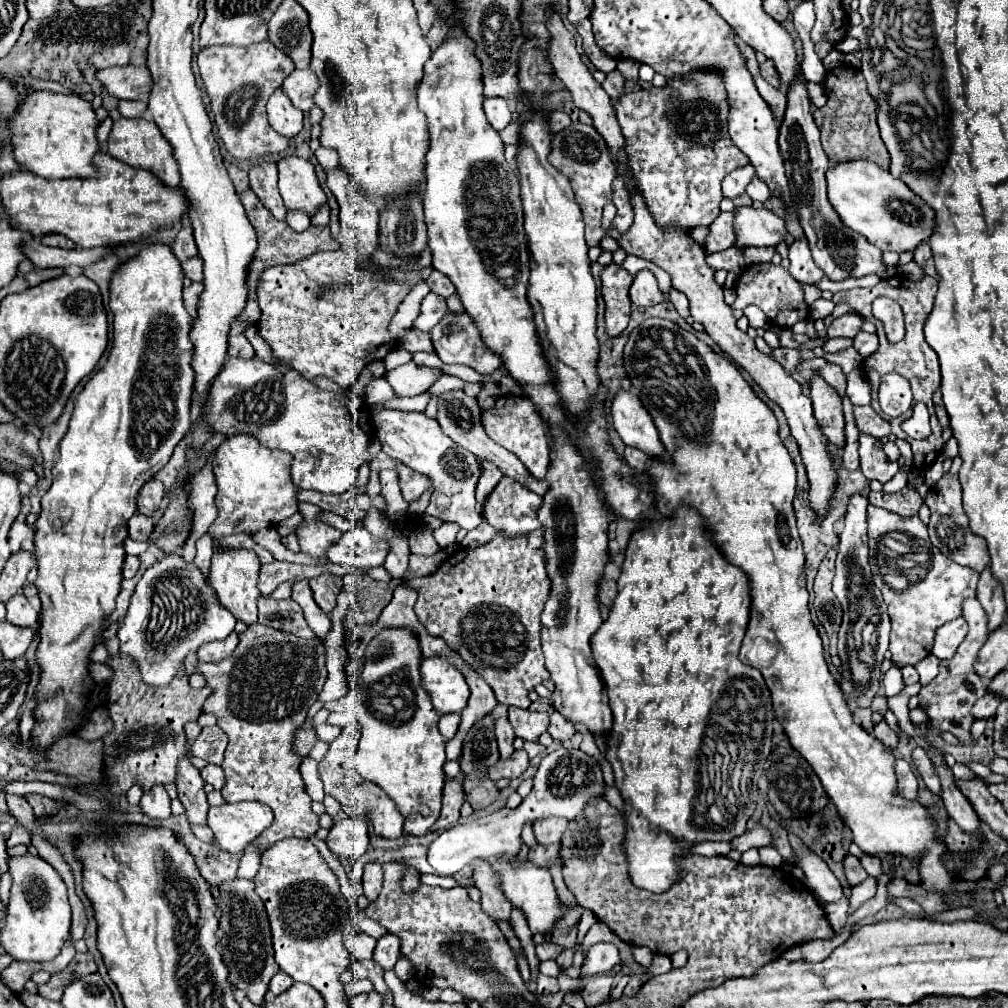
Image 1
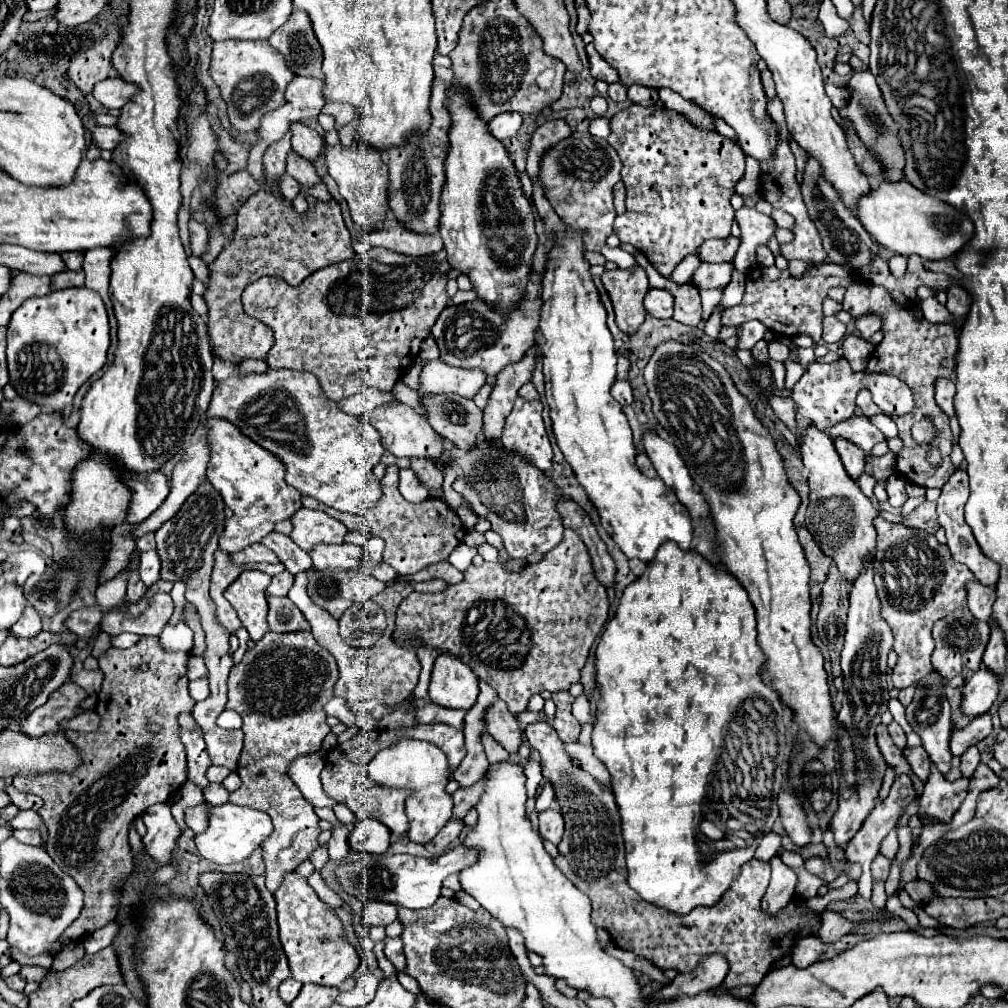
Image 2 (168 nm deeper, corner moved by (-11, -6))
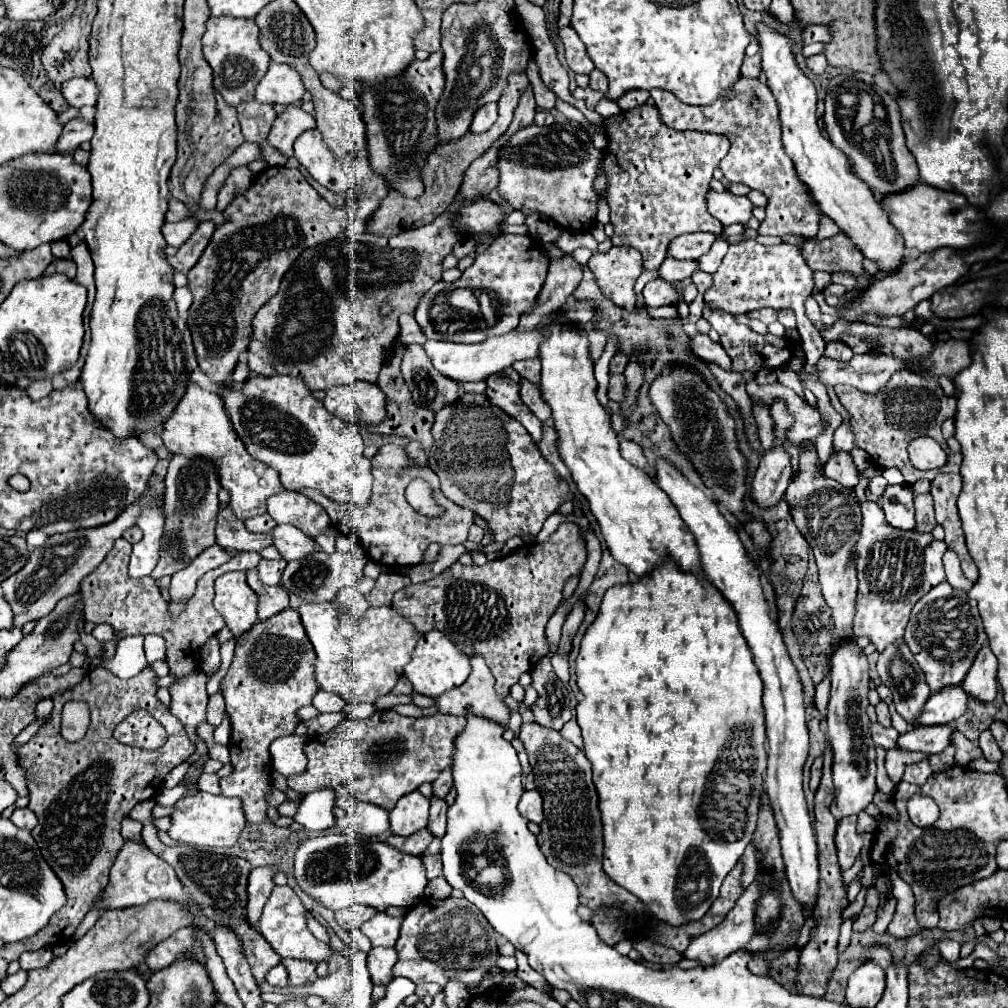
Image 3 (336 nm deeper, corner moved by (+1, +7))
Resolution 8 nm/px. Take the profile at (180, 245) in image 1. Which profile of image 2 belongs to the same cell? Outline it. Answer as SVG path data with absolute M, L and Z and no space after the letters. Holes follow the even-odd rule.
M191 218L189 220L189 236L191 236L189 252L193 256L205 254L205 250L209 246L209 230L207 230L207 226L199 218Z

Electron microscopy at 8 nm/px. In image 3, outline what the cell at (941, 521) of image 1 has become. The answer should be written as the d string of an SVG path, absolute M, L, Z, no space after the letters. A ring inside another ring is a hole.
M943 473L931 483L931 495L935 499L937 523L945 529L945 543L949 549L953 549L959 555L963 575L975 583L979 573L977 573L977 567L973 565L973 559L969 557L961 519L957 513L956 502L961 493L961 487L963 487L963 481L957 473Z

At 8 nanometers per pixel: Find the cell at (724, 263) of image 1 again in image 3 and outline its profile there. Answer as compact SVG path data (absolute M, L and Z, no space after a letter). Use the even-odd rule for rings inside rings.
M667 257L663 261L663 265L659 267L659 277L663 281L669 281L669 283L677 283L677 281L683 281L687 277L693 275L693 271L699 267L697 261L677 261L673 257Z

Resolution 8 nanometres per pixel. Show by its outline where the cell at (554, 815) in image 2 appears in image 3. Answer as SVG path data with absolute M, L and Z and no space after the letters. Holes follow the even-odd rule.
M537 789L523 793L523 797L519 801L519 811L525 819L529 819L533 823L543 821L543 801L541 801L541 795L537 793Z

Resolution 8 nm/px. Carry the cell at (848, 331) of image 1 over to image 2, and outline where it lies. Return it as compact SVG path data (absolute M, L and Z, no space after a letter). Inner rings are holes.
M845 336L843 338L843 358L851 364L853 370L863 372L865 370L865 362L869 360L869 354L875 350L873 344L869 344L867 340L863 340L861 336Z

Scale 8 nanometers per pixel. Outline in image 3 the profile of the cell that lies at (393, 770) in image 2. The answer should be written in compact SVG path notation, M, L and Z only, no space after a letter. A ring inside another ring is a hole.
M413 791L397 801L395 809L389 815L391 821L389 829L393 835L409 837L425 829L427 817L429 817L429 799L423 797L419 791Z

